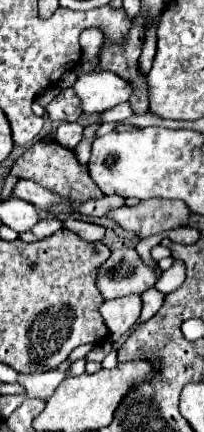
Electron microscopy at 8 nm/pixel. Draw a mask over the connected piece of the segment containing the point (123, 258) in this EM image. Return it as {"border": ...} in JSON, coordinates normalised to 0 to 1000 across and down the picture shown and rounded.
{"border":[[[652,574],[554,579],[475,625],[475,667],[515,694],[691,681],[760,657],[760,634]]]}

